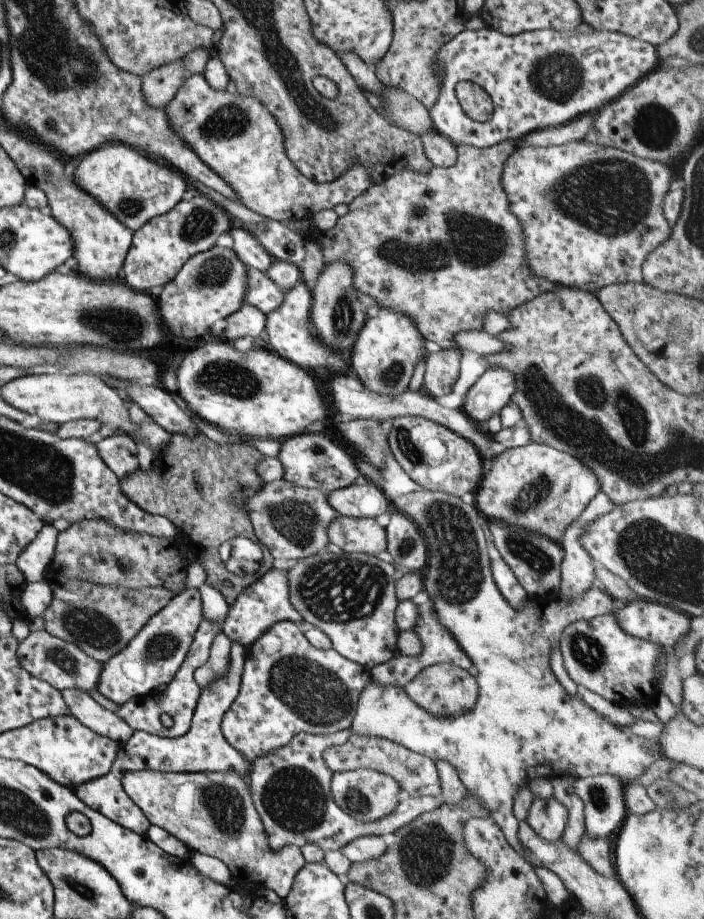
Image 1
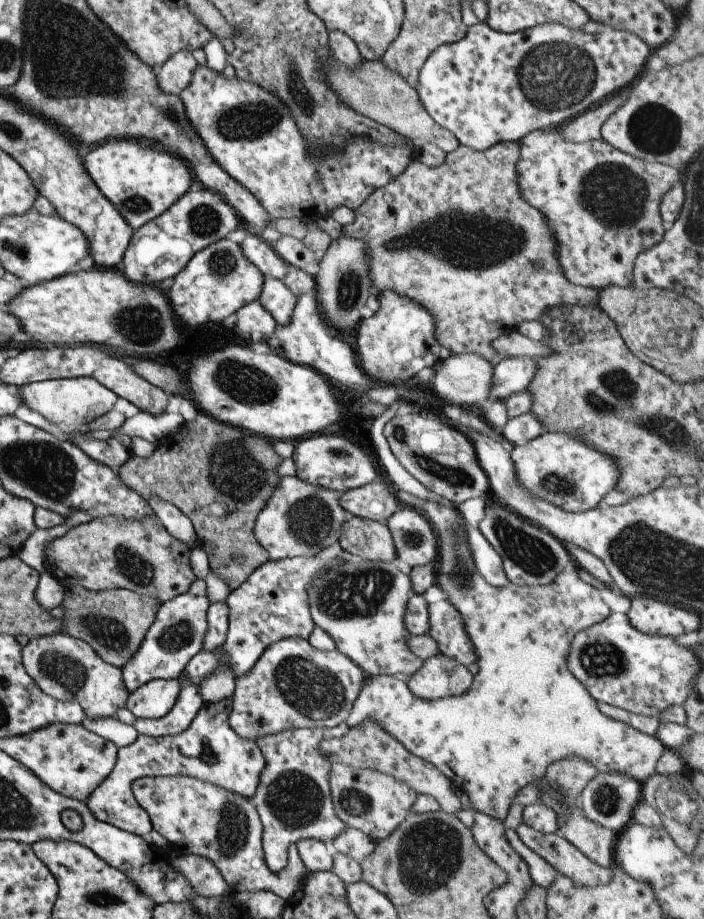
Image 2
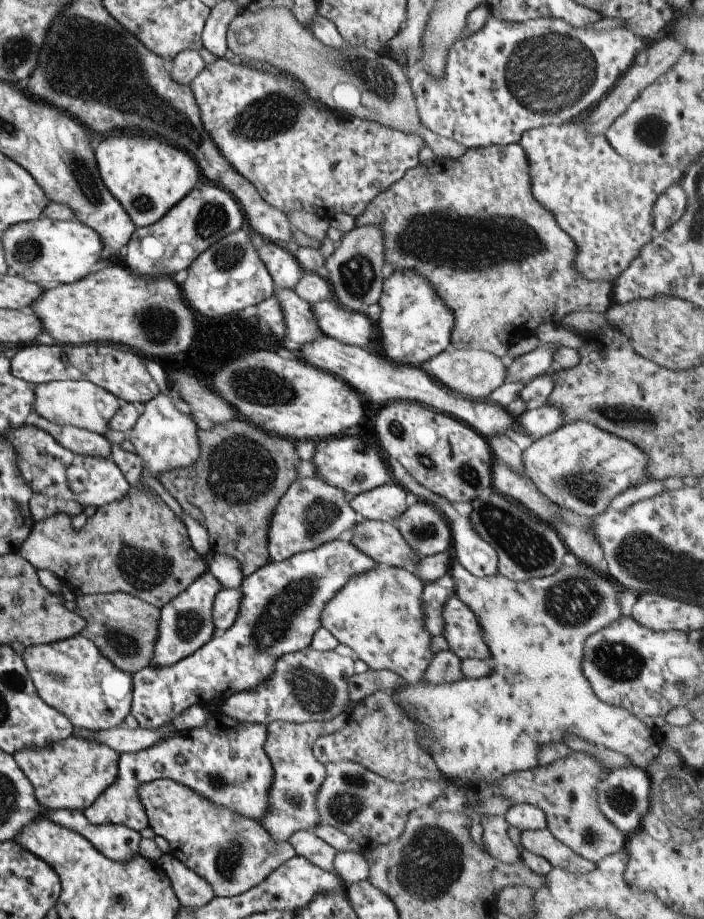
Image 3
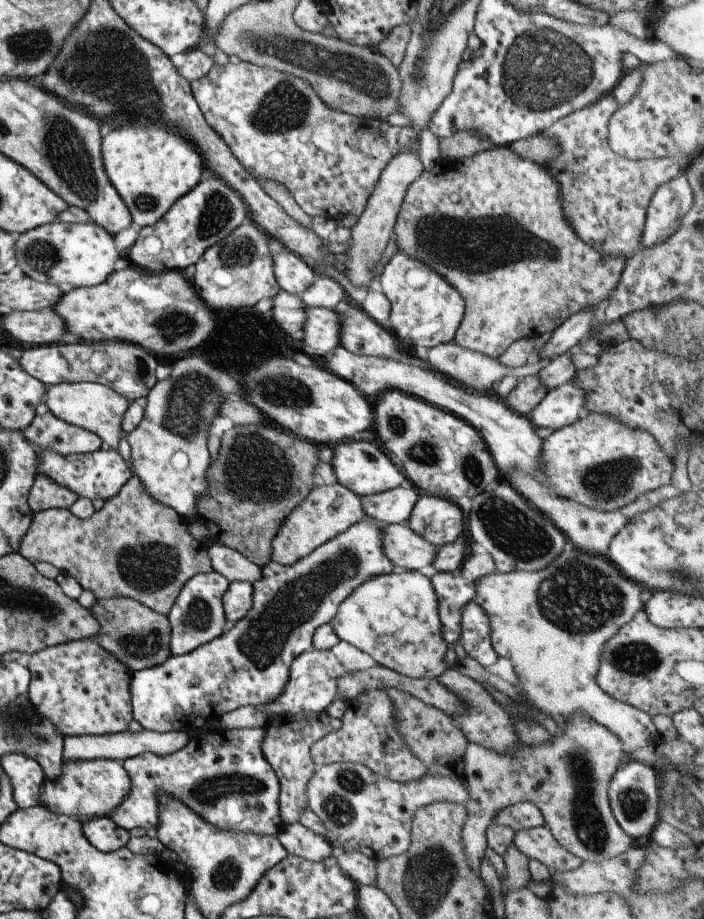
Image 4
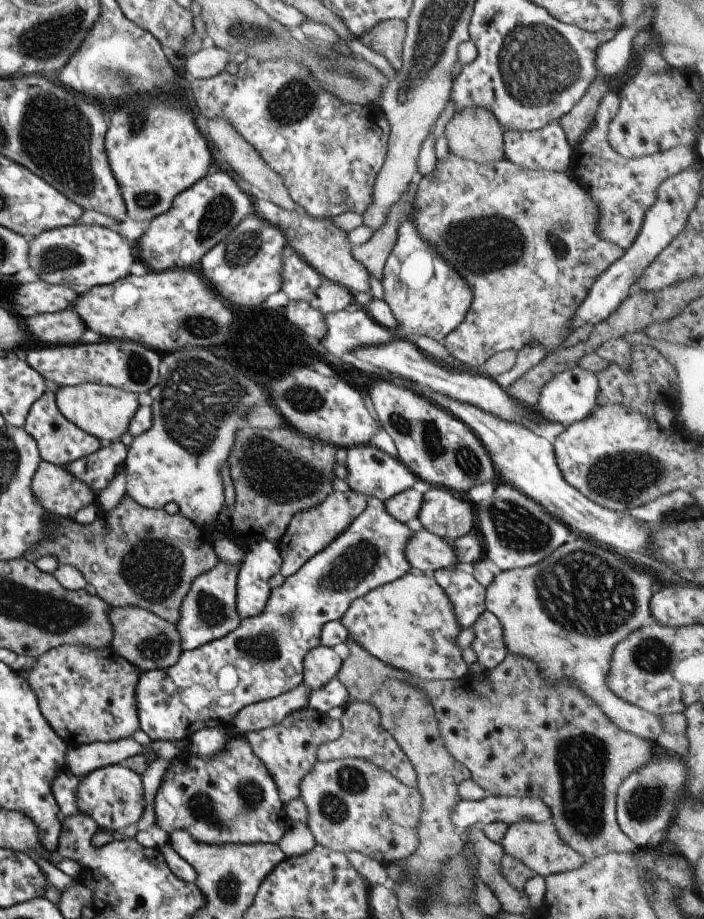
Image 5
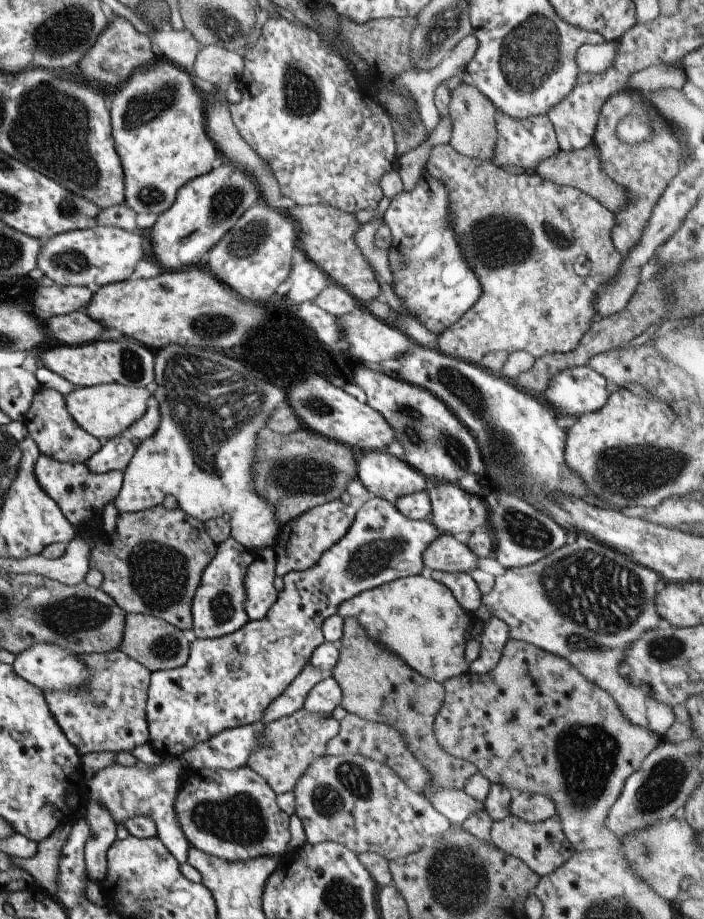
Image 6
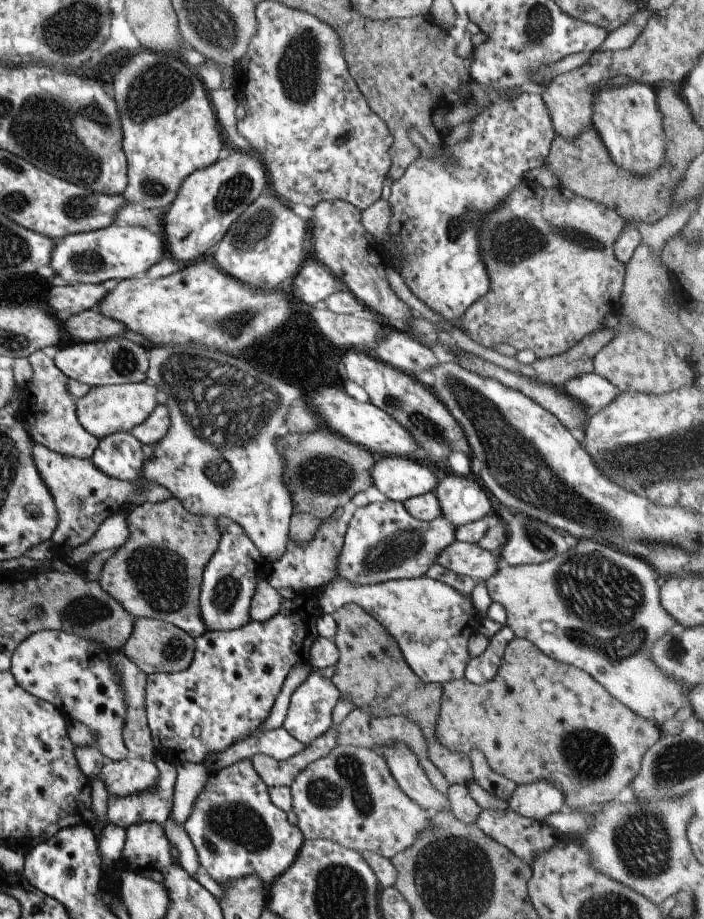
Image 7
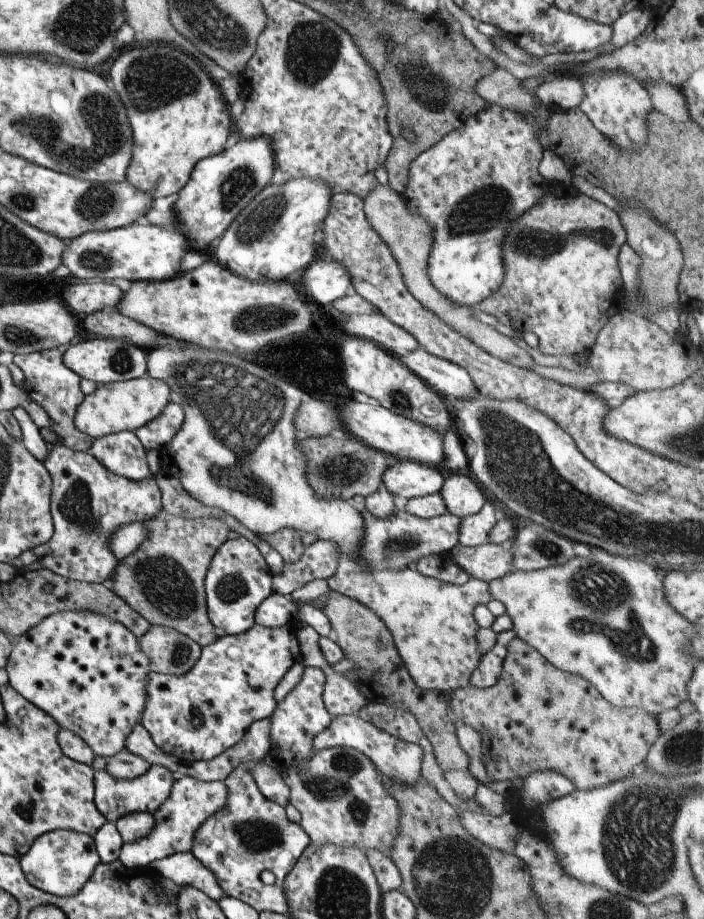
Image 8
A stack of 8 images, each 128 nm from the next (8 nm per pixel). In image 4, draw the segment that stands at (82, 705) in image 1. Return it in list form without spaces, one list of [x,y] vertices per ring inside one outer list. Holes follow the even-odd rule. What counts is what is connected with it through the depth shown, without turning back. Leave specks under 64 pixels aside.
[[[141,729],[139,732],[131,732],[123,730],[123,732],[115,732],[115,734],[81,735],[81,736],[65,736],[62,739],[62,758],[67,760],[95,760],[95,758],[111,759],[115,761],[123,761],[142,752],[150,752],[157,756],[165,756],[181,750],[188,742],[190,732],[171,731],[171,732],[153,732]]]

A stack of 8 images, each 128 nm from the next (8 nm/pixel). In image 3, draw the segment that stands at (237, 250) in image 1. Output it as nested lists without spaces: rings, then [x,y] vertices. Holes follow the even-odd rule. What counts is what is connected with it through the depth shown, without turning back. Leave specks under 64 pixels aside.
[[[264,240],[255,252],[276,288],[293,289],[301,274],[305,272],[290,252],[281,249],[272,241]]]

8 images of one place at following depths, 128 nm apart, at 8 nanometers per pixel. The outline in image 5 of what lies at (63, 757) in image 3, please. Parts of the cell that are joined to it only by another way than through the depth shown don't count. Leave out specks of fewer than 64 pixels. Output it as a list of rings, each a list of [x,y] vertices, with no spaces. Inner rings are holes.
[[[123,763],[108,765],[84,775],[76,787],[78,810],[89,816],[99,828],[107,831],[122,832],[127,826],[136,824],[144,811],[143,797],[140,776]]]

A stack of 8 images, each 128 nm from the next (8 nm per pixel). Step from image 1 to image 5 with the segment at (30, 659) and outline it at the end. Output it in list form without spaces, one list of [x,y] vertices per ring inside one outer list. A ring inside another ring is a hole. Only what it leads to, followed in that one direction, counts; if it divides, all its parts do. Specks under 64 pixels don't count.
[[[60,645],[39,656],[35,665],[27,672],[26,682],[36,692],[39,711],[53,732],[67,747],[95,743],[109,743],[132,738],[139,729],[136,708],[136,687],[139,671],[107,646],[103,649],[85,649],[74,645]]]

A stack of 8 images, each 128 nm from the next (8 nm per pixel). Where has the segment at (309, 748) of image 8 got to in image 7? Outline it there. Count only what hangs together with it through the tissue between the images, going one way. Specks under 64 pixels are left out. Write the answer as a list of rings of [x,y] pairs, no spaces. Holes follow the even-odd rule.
[[[316,669],[311,671],[307,679],[291,694],[282,728],[292,739],[309,745],[333,726],[331,714],[339,694],[330,679],[323,678]]]

